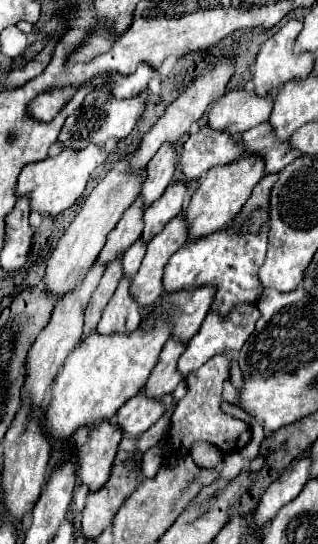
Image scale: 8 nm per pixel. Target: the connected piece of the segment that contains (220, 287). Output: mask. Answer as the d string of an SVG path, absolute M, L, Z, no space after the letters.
M225 229L207 235L197 241L187 241L165 265L163 275L163 289L165 293L175 291L193 291L199 287L213 287L215 297L211 303L211 311L217 313L221 319L227 319L227 315L243 303L257 303L263 287L257 279L257 271L265 261L265 249L267 249L267 229L259 235L239 235L229 237Z

